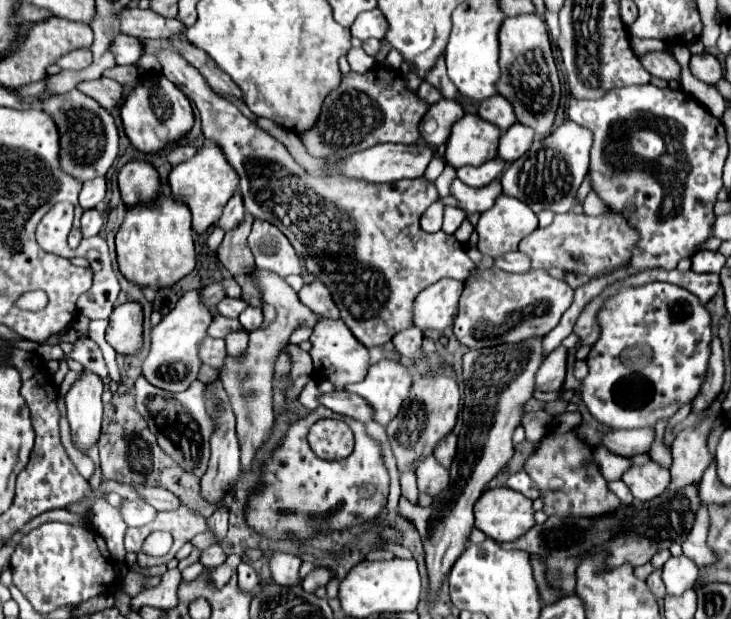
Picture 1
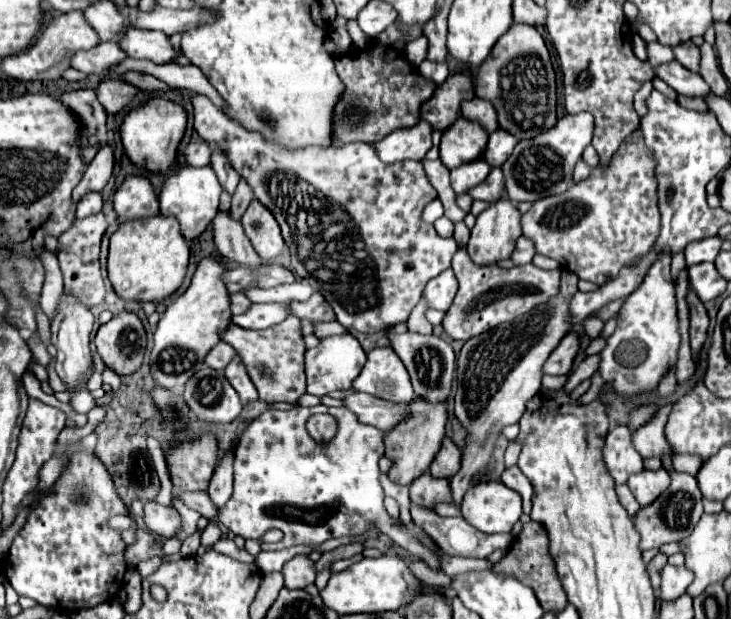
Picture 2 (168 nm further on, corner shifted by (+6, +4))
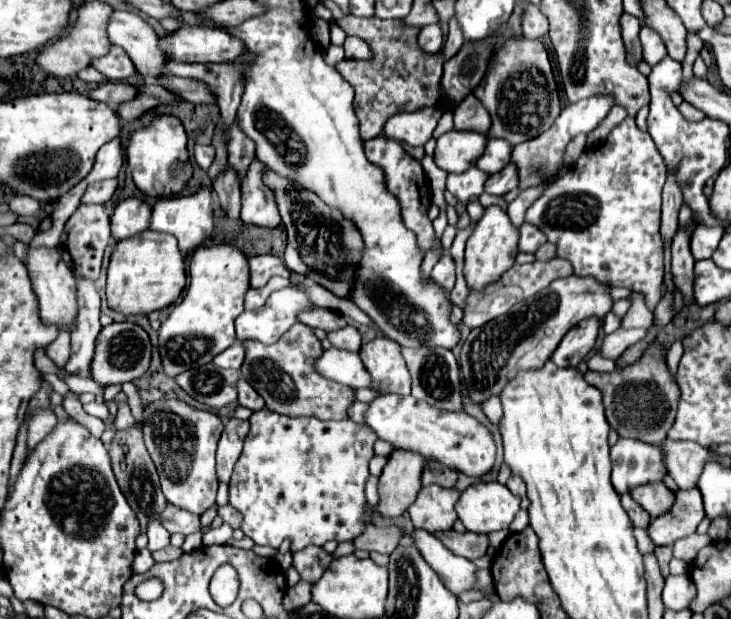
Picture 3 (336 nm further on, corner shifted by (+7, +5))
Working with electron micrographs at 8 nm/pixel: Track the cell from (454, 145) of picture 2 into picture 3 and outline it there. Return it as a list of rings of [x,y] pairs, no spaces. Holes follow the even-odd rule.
[[[451,130],[437,138],[435,164],[445,172],[465,172],[485,150],[487,136],[469,130]]]

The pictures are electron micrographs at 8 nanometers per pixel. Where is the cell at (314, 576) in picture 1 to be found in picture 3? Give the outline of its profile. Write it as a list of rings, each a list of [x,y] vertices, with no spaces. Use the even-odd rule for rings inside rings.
[[[369,526],[367,532],[363,532],[357,540],[353,540],[355,548],[367,550],[367,552],[381,552],[381,554],[391,554],[401,538],[401,530],[391,526],[391,528],[377,528]]]

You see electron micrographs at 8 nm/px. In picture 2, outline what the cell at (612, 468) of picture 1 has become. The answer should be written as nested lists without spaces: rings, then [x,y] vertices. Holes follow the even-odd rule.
[[[620,425],[608,433],[604,445],[604,463],[618,485],[626,483],[630,475],[644,469],[642,457],[634,449],[632,433],[626,429],[626,425]]]

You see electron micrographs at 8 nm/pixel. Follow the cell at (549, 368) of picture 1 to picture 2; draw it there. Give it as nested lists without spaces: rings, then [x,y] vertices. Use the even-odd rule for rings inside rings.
[[[568,333],[560,341],[560,345],[552,351],[550,359],[544,365],[544,373],[548,375],[566,375],[572,369],[574,357],[578,355],[580,349],[580,337],[578,333]]]

